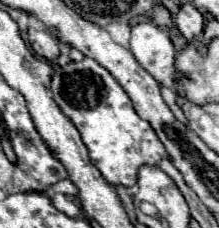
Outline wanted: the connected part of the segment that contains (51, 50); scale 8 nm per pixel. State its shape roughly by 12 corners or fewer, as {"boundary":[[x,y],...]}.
{"boundary":[[29,29],[33,51],[47,61],[59,57],[59,41],[45,29]]}

